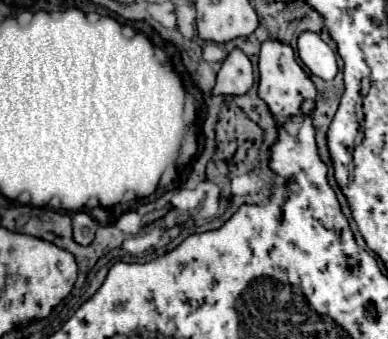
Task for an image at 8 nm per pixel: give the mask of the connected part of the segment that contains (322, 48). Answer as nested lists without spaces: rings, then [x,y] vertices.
[[[304,32],[298,38],[298,56],[310,68],[312,74],[316,74],[324,80],[332,80],[336,76],[338,66],[336,66],[334,52],[328,44],[322,42],[322,38],[318,34]]]

